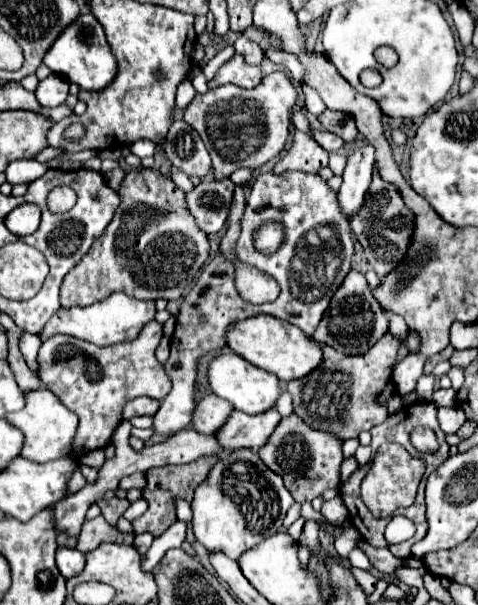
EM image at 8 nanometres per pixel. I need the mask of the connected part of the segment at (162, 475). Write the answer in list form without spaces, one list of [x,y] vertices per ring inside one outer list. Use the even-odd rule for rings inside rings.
[[[204,455],[204,457],[200,457],[192,463],[186,463],[186,465],[164,465],[164,467],[148,469],[146,471],[146,481],[148,483],[142,491],[142,497],[148,503],[148,511],[132,521],[134,531],[136,533],[152,533],[154,537],[158,537],[172,523],[176,523],[176,499],[186,499],[190,503],[196,485],[206,479],[206,473],[210,471],[210,465],[214,465],[214,461],[218,461],[218,455]],[[206,465],[208,465],[208,469],[206,469]]]

